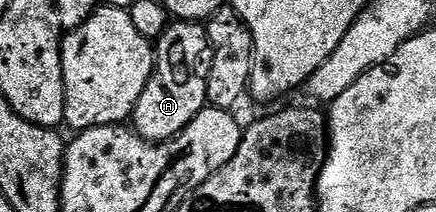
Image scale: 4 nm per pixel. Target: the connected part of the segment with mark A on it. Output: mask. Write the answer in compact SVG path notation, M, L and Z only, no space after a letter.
M191 20L170 23L169 29L155 42L155 51L157 64L153 68L153 77L147 82L147 90L143 90L143 98L139 98L135 106L131 124L137 135L154 144L161 144L178 136L207 107L203 61L210 46L206 25Z

